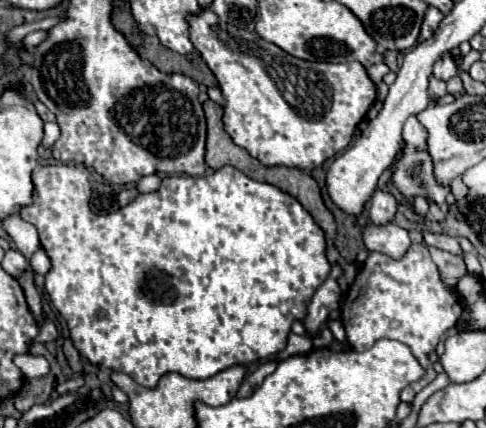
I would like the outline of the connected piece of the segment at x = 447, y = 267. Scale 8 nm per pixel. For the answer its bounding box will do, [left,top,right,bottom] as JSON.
[428,248,466,288]

